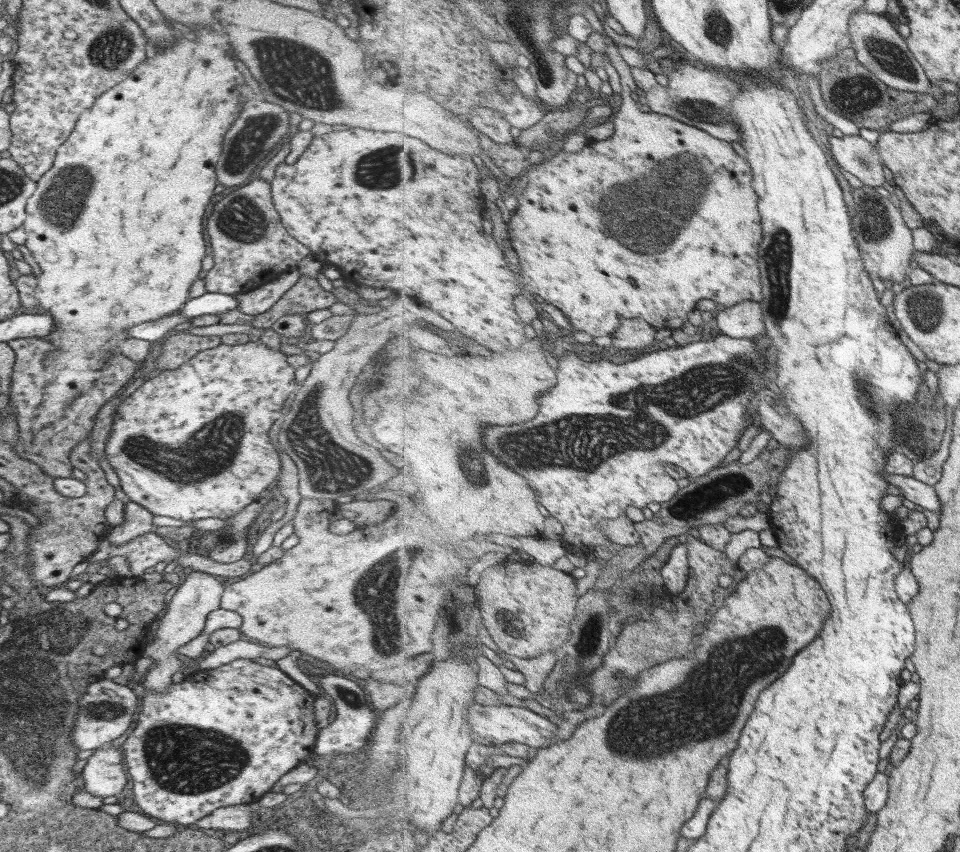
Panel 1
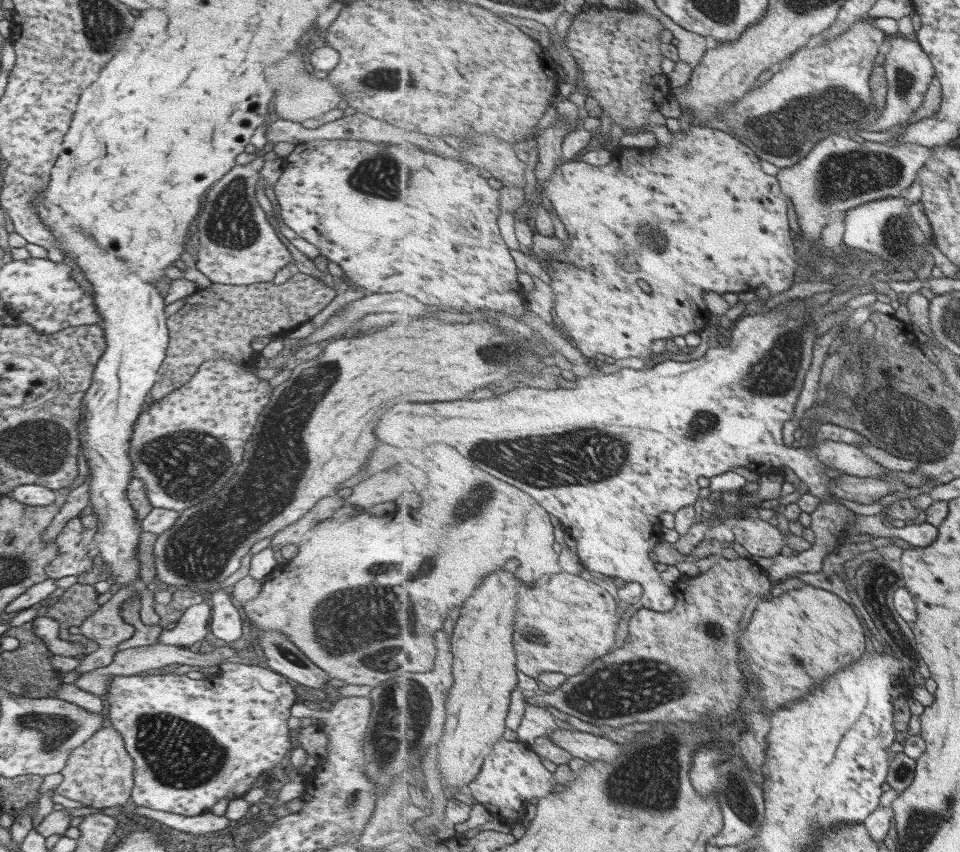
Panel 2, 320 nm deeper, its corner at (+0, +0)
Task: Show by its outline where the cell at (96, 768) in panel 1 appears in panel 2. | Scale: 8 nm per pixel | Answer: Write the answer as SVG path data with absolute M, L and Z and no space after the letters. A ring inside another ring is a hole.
M112 727L99 728L93 736L71 750L59 771L62 778L54 792L79 802L81 806L127 809L134 785L133 771L132 758L127 754L121 736Z

